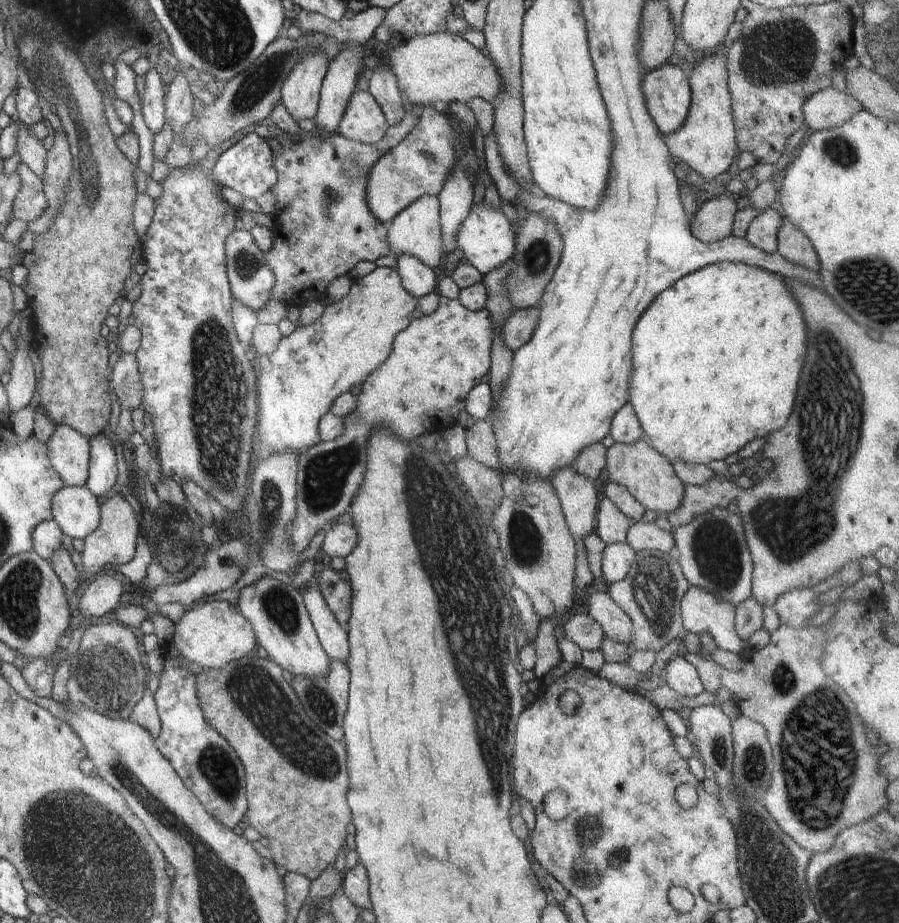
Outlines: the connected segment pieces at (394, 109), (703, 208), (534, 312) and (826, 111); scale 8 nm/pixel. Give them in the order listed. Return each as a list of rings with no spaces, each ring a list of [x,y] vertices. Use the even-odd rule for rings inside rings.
[[[381,60],[382,66],[372,70],[372,78],[368,84],[368,92],[380,105],[390,126],[398,124],[405,115],[396,77],[386,62]]]
[[[726,192],[722,196],[701,204],[692,220],[691,233],[703,243],[721,241],[732,236],[736,196]]]
[[[539,307],[514,310],[502,329],[503,341],[510,350],[522,348],[531,338],[539,319]]]
[[[832,87],[812,93],[803,104],[803,119],[808,131],[825,131],[844,124],[863,106],[848,93]]]

